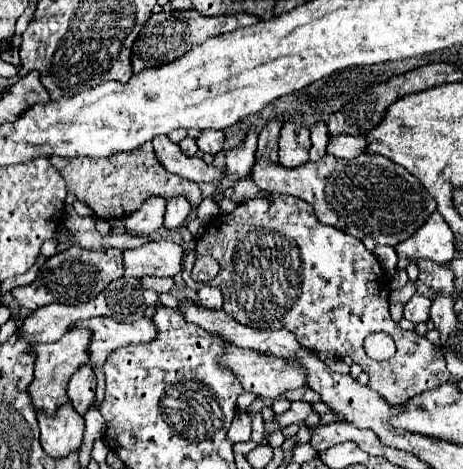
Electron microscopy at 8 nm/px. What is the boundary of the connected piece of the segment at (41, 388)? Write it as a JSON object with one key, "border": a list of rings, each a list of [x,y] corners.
{"border":[[[75,326],[61,340],[53,342],[53,344],[35,344],[33,346],[33,352],[37,358],[35,358],[35,380],[29,386],[29,396],[33,400],[35,410],[55,414],[59,404],[69,402],[67,384],[69,384],[73,372],[77,372],[81,366],[85,366],[89,362],[89,342],[91,342],[91,330],[83,328],[83,326]]]}

